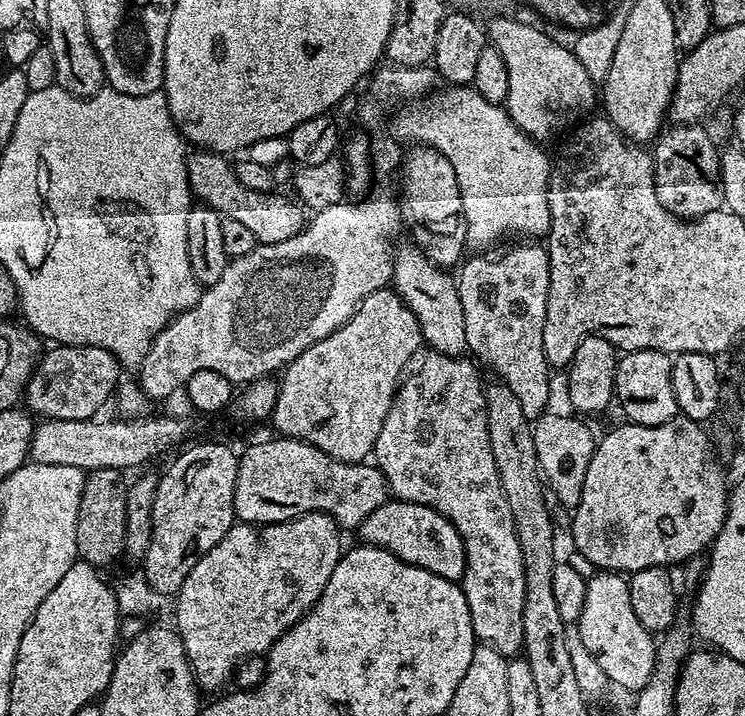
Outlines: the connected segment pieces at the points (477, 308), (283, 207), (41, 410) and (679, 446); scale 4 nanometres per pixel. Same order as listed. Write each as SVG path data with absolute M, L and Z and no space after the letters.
M540 242L513 244L516 245L506 249L501 256L476 254L472 259L465 259L458 268L460 276L456 280L456 289L462 302L462 315L466 317L468 352L485 369L488 367L490 371L500 375L497 376L499 383L510 386L511 393L522 406L522 414L526 414L526 418L534 422L543 412L549 411L548 399L552 396L552 384L548 381L550 365L542 350L542 326L546 326L546 298L550 294L548 250Z
M196 150L193 153L193 156L191 153L187 157L188 186L199 203L219 212L223 218L235 218L237 222L244 223L252 231L256 241L262 244L286 242L286 238L294 238L294 234L304 229L305 209L291 195L279 196L279 191L276 190L250 190L250 186L242 186L242 182L238 182L236 169L227 155L207 150Z
M56 344L41 355L24 391L27 411L44 420L90 420L104 403L113 399L121 383L122 365L102 346Z
M677 414L670 422L662 422L662 426L642 426L631 422L623 422L617 428L609 430L605 436L599 437L594 454L590 458L590 466L586 470L586 478L582 482L580 491L580 501L578 506L571 513L572 516L572 544L580 551L580 556L584 560L589 560L593 564L593 569L605 572L618 572L621 574L631 574L638 570L646 570L650 566L673 566L672 564L683 565L685 562L699 557L700 551L711 549L716 536L722 530L722 526L728 517L728 484L724 481L724 472L720 469L720 464L716 461L716 456L712 453L712 444L708 441L708 436L704 433L705 425L698 420L692 420L688 416Z

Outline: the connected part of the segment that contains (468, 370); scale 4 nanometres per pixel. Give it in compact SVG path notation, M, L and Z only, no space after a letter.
M433 351L427 355L424 361L421 359L415 365L416 372L409 371L396 389L392 409L390 414L386 414L382 434L378 434L374 463L395 499L438 510L438 514L445 516L454 530L462 534L462 546L466 550L462 587L466 594L466 606L470 606L470 622L476 639L480 644L498 650L498 654L506 658L516 658L524 647L522 610L526 606L526 570L522 564L522 546L518 546L514 514L510 514L510 502L506 502L506 494L498 478L498 466L494 466L494 450L490 450L484 397L486 384L480 381L481 369L471 359Z

